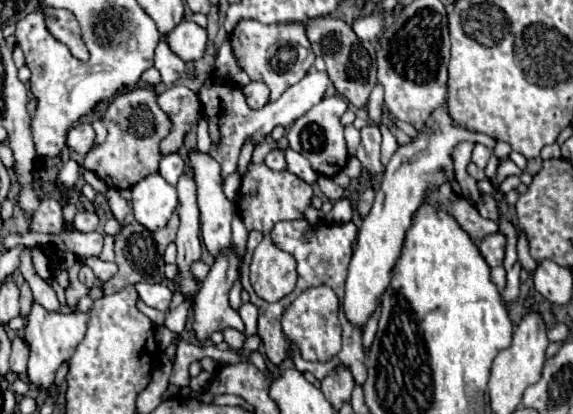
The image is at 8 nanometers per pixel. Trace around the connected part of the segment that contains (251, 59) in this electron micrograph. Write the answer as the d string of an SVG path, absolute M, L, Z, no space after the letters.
M240 21L230 43L238 65L250 75L250 79L270 85L270 101L276 101L288 87L296 85L314 63L314 53L302 23L262 25L258 21Z

